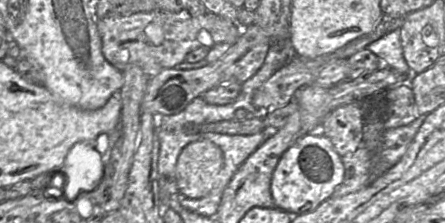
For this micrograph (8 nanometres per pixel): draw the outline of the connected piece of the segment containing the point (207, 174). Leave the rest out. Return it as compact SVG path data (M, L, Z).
M207 139L185 146L174 172L179 193L189 199L205 197L214 188L223 161L222 150Z

